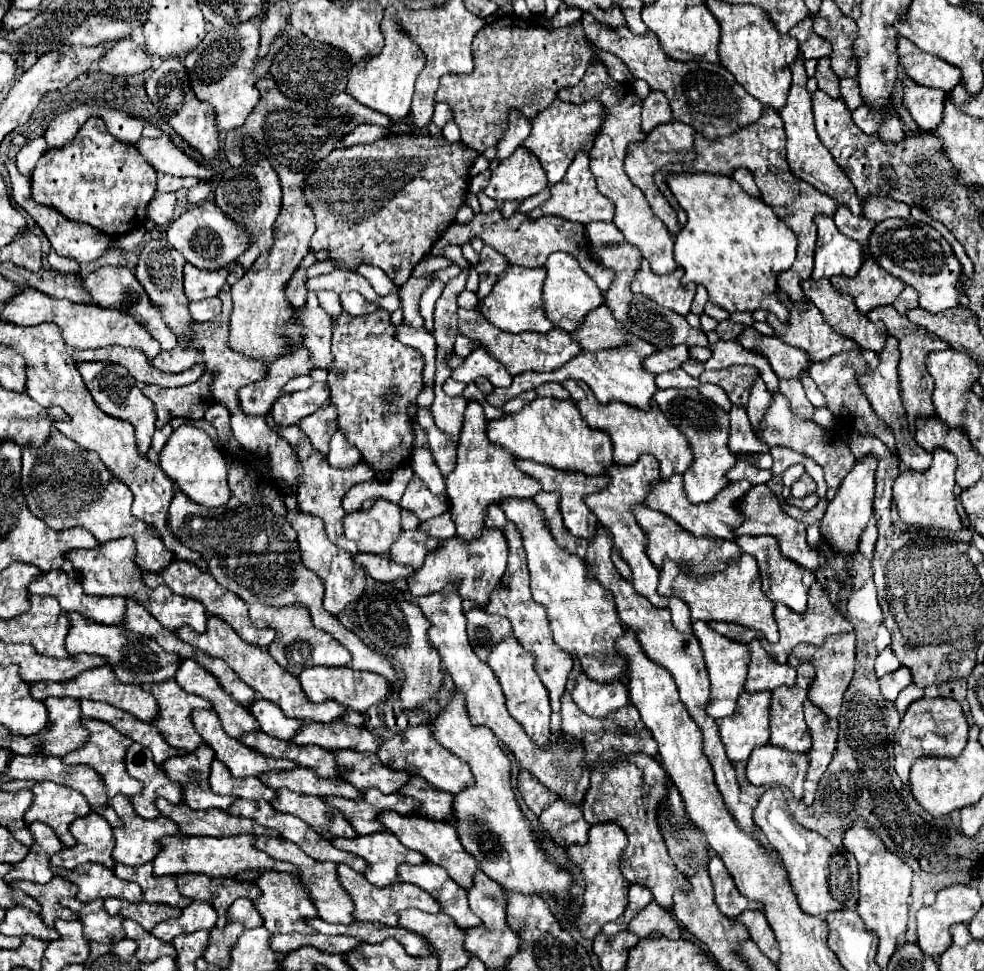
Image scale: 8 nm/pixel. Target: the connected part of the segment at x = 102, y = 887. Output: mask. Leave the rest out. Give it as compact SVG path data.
M88 862L88 866L80 866L80 870L64 870L52 868L54 876L62 876L64 880L78 886L76 898L80 902L90 902L96 898L122 898L128 902L142 902L140 886L132 882L124 882L114 876L114 872L102 864Z

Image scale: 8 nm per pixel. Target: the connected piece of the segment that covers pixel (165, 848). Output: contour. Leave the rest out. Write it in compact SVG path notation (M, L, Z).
M238 834L238 836L224 836L224 838L200 838L200 836L168 836L160 840L160 852L152 860L152 874L154 876L178 876L186 872L204 874L210 878L256 878L256 870L276 870L294 874L294 866L274 860L268 854L254 848L252 834Z

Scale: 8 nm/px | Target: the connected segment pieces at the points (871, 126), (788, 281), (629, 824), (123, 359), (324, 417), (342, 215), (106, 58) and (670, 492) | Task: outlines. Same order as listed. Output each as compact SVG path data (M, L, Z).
M862 104L858 110L852 112L852 118L862 132L874 134L880 128L880 122L884 120L884 112L876 112L868 104Z
M764 108L764 114L754 122L744 126L744 130L736 130L736 134L730 134L726 142L720 142L718 148L718 138L710 140L704 138L700 132L696 132L694 136L694 150L696 150L696 160L690 162L688 166L692 166L692 172L712 172L712 174L732 174L734 168L738 166L746 166L756 180L756 186L760 188L762 200L774 208L774 212L792 228L792 232L798 238L798 256L796 262L790 266L790 270L784 270L778 278L778 286L792 298L792 302L800 302L806 304L806 296L800 288L802 280L808 280L812 274L812 266L814 266L814 244L816 244L816 224L814 224L814 216L816 214L826 214L826 216L834 216L838 204L836 200L828 198L824 192L818 192L814 186L810 186L808 182L802 182L800 178L796 178L786 162L786 136L784 136L784 126L782 126L782 118L778 116L776 110L772 108Z
M630 754L626 760L610 760L598 764L590 776L590 788L582 802L582 812L588 824L606 824L614 822L628 836L628 846L620 856L622 876L630 884L640 884L648 888L664 910L672 912L672 896L676 890L686 890L688 880L676 870L660 830L656 826L656 808L666 796L666 772L664 768L646 754Z
M106 346L104 350L80 350L76 352L76 360L100 360L100 362L118 362L120 366L126 366L130 374L138 382L158 384L162 388L172 386L186 386L196 382L204 374L204 366L196 364L180 374L164 374L150 366L150 360L136 348L124 348L124 346Z
M332 404L322 406L320 410L316 410L314 414L306 416L300 424L302 432L310 438L312 446L320 452L320 454L328 454L328 446L330 446L330 438L334 436L334 432L338 430L338 418L336 418L336 408Z
M390 134L390 136L384 136L372 144L356 144L356 146L350 146L350 148L342 148L342 150L332 150L332 154L328 158L324 158L316 170L308 176L306 184L304 184L304 192L306 192L306 198L308 198L308 204L312 206L314 210L314 216L316 216L316 232L312 236L312 250L318 252L318 250L328 250L332 260L336 260L338 264L342 262L346 270L356 270L360 264L370 264L370 266L378 266L382 268L388 278L394 282L394 284L404 284L408 278L410 278L410 272L412 268L428 256L428 252L432 250L434 242L446 232L446 228L450 224L454 224L454 218L456 218L456 212L458 208L464 204L466 200L466 192L468 192L468 178L470 178L470 168L476 160L476 150L464 146L462 142L448 142L446 138L436 138L436 136L424 136L424 134Z
M134 40L114 42L98 62L100 72L108 72L114 76L134 76L150 68L152 58Z
M678 474L670 476L668 480L660 480L656 486L652 486L648 498L644 500L644 506L650 506L652 510L658 510L672 518L678 526L688 530L694 536L704 536L704 538L720 538L720 540L734 540L734 530L742 524L744 516L738 510L738 500L750 490L750 482L740 480L740 482L730 482L712 502L702 502L702 504L692 504L688 502L682 484L678 482Z

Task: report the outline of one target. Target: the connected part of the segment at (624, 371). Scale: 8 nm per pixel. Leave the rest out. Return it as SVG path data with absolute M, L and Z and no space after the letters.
M628 334L628 342L624 346L620 346L620 348L606 348L606 350L600 350L600 352L582 350L576 358L572 358L560 370L518 374L518 376L514 376L512 386L508 386L508 388L494 388L494 392L488 396L488 402L492 406L500 408L506 400L516 398L524 390L534 390L536 386L540 386L544 382L564 382L568 378L574 378L574 380L586 382L592 388L594 396L600 402L604 402L604 404L612 402L612 400L618 400L618 402L626 402L630 406L636 406L640 410L648 410L652 394L656 392L656 384L654 384L654 374L648 374L642 368L642 360L648 354L652 354L652 352L656 352L654 346L650 346L648 342L640 342L640 338L636 338L634 334Z

